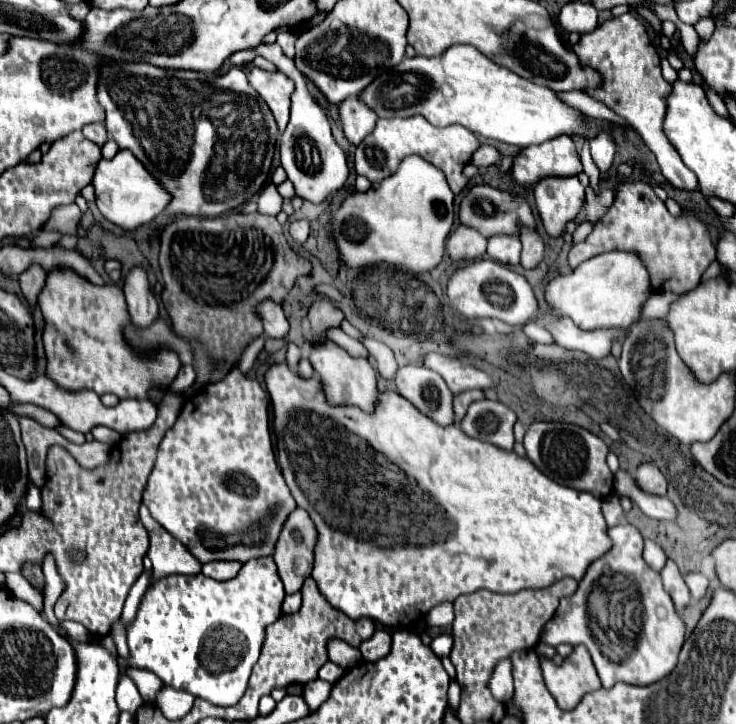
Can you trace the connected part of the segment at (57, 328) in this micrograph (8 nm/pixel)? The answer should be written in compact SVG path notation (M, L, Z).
M54 269L46 277L38 305L44 315L42 343L48 353L48 375L52 375L52 381L58 385L64 385L64 389L94 389L98 395L112 393L118 399L150 399L150 391L168 389L182 367L182 361L172 347L156 347L140 353L128 343L124 337L124 327L130 325L130 313L118 285L94 287L74 271Z

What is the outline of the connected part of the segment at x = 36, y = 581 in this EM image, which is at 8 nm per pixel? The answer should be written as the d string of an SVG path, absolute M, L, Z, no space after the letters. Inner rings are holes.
M24 563L22 565L22 577L36 589L36 591L40 591L42 595L44 595L44 573L42 573L42 567L40 565L36 565L36 563Z

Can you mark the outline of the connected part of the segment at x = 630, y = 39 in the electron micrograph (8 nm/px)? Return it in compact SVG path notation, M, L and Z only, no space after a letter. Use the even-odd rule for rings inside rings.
M624 13L620 17L612 17L604 23L600 23L592 33L582 35L580 41L572 49L580 57L580 61L584 61L584 65L598 69L604 77L602 89L588 91L588 93L592 97L604 101L612 111L616 111L620 117L624 117L640 133L640 137L648 145L648 149L656 155L662 175L674 187L694 191L698 187L696 175L682 163L676 149L672 149L672 145L668 145L668 139L664 137L664 131L662 131L662 119L666 113L664 97L668 95L670 83L662 79L660 57L650 43L646 25L632 13Z

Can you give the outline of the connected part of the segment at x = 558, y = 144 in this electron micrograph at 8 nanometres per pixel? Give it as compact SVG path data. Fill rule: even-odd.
M556 137L556 141L522 149L512 163L512 179L520 185L538 183L544 177L574 177L580 171L580 155L570 137Z

